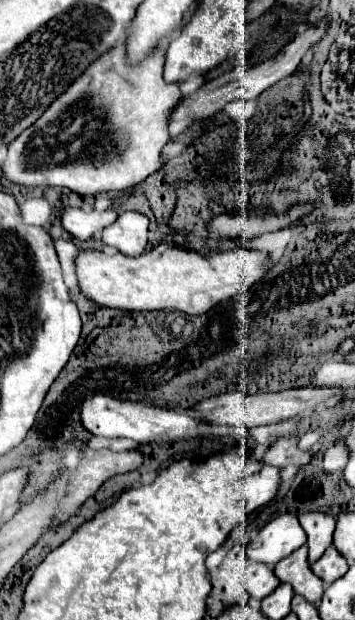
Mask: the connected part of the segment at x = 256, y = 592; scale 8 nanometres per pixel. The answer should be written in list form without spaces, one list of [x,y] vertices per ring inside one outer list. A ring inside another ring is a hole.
[[[250,563],[250,571],[242,575],[242,583],[254,599],[264,599],[280,585],[278,577],[274,575],[274,567],[266,563]]]

